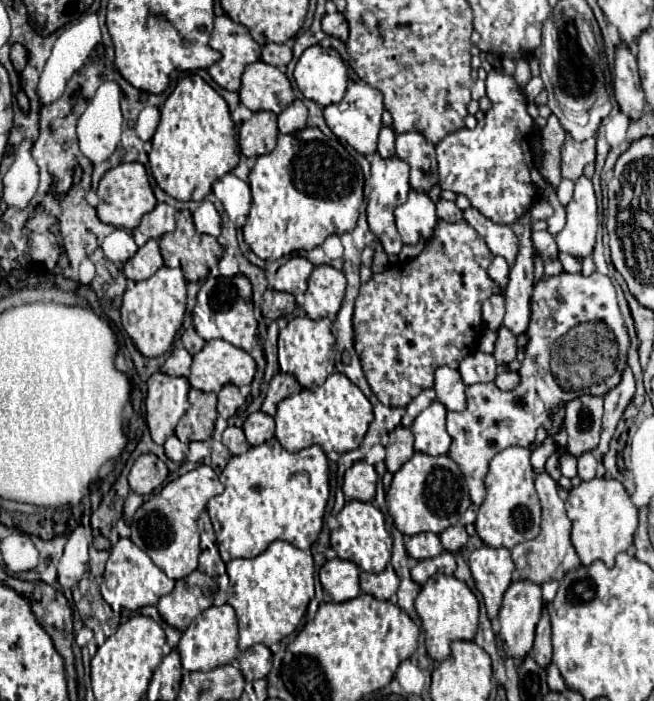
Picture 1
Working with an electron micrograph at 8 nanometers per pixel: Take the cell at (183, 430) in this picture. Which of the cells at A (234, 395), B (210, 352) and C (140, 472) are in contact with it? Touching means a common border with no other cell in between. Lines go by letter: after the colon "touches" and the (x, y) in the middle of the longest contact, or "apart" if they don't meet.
A: touches (216, 405)
B: touches (204, 390)
C: apart

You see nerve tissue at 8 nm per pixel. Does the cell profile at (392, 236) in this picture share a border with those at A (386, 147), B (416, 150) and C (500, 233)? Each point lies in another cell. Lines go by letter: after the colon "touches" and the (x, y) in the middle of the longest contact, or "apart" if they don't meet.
A: touches (383, 156)
B: touches (410, 169)
C: apart

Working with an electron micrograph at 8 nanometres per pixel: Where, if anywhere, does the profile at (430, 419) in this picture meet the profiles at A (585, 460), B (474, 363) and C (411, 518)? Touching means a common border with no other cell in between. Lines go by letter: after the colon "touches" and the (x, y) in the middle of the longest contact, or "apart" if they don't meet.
A: apart
B: apart
C: touches (430, 454)

